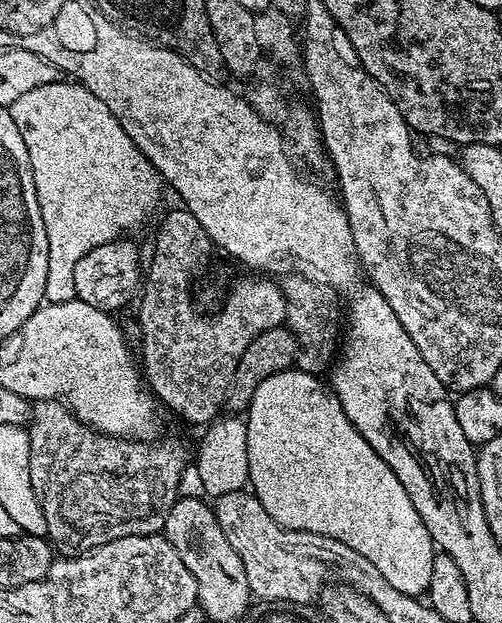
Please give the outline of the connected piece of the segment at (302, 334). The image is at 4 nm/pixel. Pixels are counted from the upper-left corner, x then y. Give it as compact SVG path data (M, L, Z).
M294 272L291 278L281 279L282 295L286 298L286 321L285 327L294 334L295 340L298 342L299 349L297 353L296 366L305 374L322 376L331 369L332 363L335 361L336 355L340 350L340 326L338 330L338 310L334 307L334 302L329 298L325 285L319 284L313 277L303 276L301 273Z

